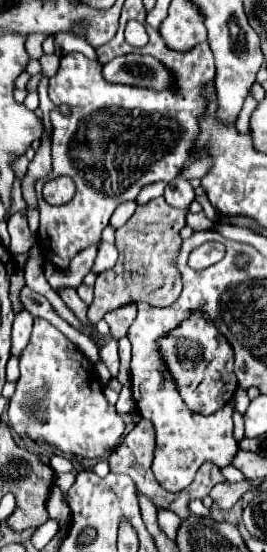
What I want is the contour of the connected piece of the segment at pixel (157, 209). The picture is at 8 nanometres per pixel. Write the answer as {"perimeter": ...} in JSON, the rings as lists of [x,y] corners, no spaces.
{"perimeter":[[[163,196],[147,202],[145,206],[137,206],[135,214],[117,230],[117,242],[115,242],[115,246],[119,248],[117,264],[111,270],[107,270],[107,272],[97,276],[95,300],[89,306],[89,320],[93,324],[97,324],[109,310],[125,306],[129,302],[137,302],[137,300],[149,302],[153,306],[169,306],[169,304],[173,304],[173,300],[181,294],[181,276],[179,276],[179,270],[175,268],[175,258],[179,256],[179,248],[181,248],[179,230],[183,226],[185,226],[185,210],[171,208],[163,200]]]}

